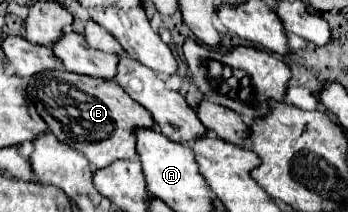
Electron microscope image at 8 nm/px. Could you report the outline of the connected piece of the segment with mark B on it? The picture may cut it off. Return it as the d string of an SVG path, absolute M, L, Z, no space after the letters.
M44 72L44 76L30 78L28 96L32 96L32 102L36 104L36 108L40 108L40 116L44 116L44 120L48 122L50 132L54 132L54 136L60 142L84 154L94 170L106 168L116 160L134 158L136 156L134 130L156 126L152 114L142 104L132 100L118 84L104 84L102 80L92 80L90 76L76 76L70 72Z

